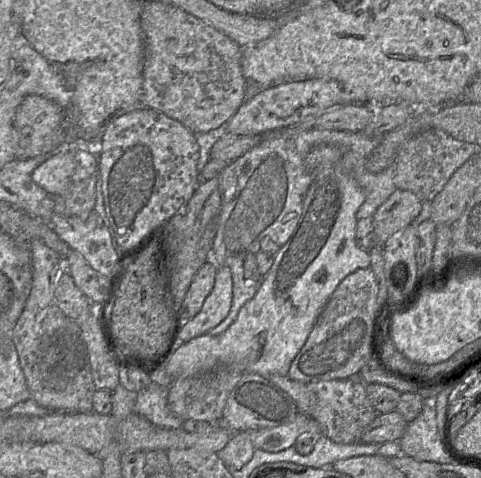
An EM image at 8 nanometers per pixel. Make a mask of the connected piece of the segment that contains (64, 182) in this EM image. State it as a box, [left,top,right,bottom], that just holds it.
[32,154,72,195]

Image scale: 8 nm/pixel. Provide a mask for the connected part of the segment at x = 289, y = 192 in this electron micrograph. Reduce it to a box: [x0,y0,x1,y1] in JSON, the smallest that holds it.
[206,127,396,335]

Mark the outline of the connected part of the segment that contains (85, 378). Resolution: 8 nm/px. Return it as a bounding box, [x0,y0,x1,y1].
[13,240,97,413]

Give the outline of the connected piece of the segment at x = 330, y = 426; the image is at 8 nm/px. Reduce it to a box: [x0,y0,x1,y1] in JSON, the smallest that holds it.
[307,379,378,443]

